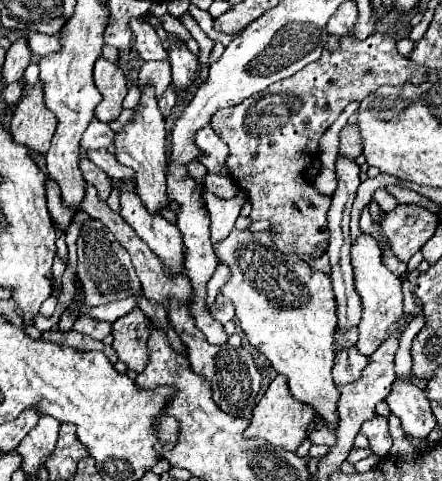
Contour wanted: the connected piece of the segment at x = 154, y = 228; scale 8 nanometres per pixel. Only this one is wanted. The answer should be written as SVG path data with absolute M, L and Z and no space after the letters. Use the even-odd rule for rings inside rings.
M112 179L112 187L120 191L120 215L124 217L124 221L128 225L132 225L132 229L138 233L138 237L142 237L146 241L146 245L162 259L162 263L170 269L170 273L182 273L182 263L184 263L184 247L182 247L182 233L178 231L176 225L170 225L160 213L148 213L148 209L144 207L144 203L140 201L134 181L114 181Z

